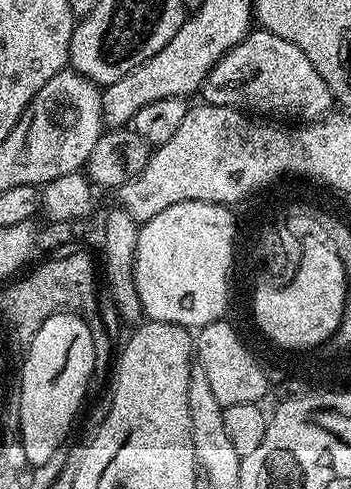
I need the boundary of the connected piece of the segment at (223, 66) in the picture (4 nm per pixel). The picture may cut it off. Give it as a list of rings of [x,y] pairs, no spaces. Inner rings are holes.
[[[263,29],[253,30],[249,36],[244,38],[232,48],[214,65],[212,71],[206,76],[206,81],[200,90],[203,100],[209,105],[232,106],[244,111],[262,115],[284,115],[286,118],[296,121],[319,120],[328,113],[334,105],[331,92],[324,79],[317,74],[316,69],[308,60],[308,55],[301,51],[294,43],[281,39],[280,36],[272,35]]]

